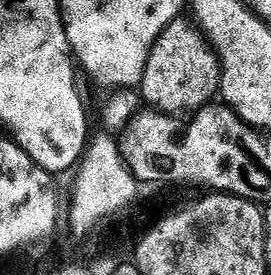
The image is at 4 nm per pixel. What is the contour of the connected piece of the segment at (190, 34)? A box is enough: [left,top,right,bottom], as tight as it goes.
[138,20,220,115]

